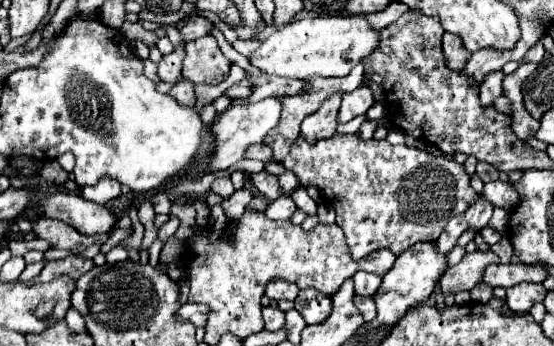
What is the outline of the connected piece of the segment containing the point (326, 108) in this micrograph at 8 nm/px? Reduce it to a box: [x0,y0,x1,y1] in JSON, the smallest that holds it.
[300,93,342,141]

